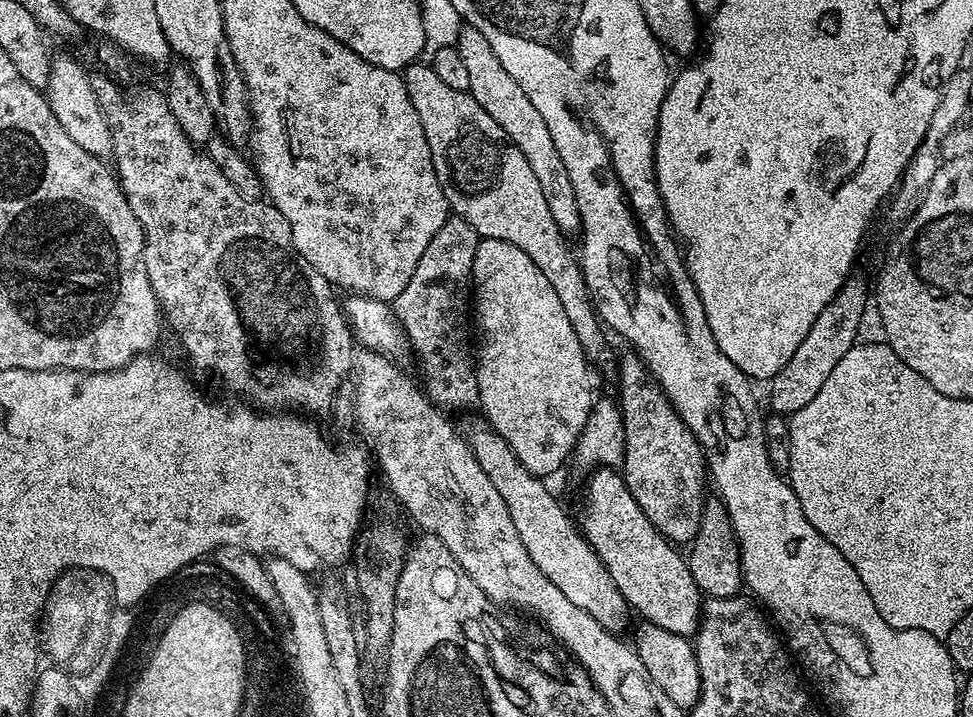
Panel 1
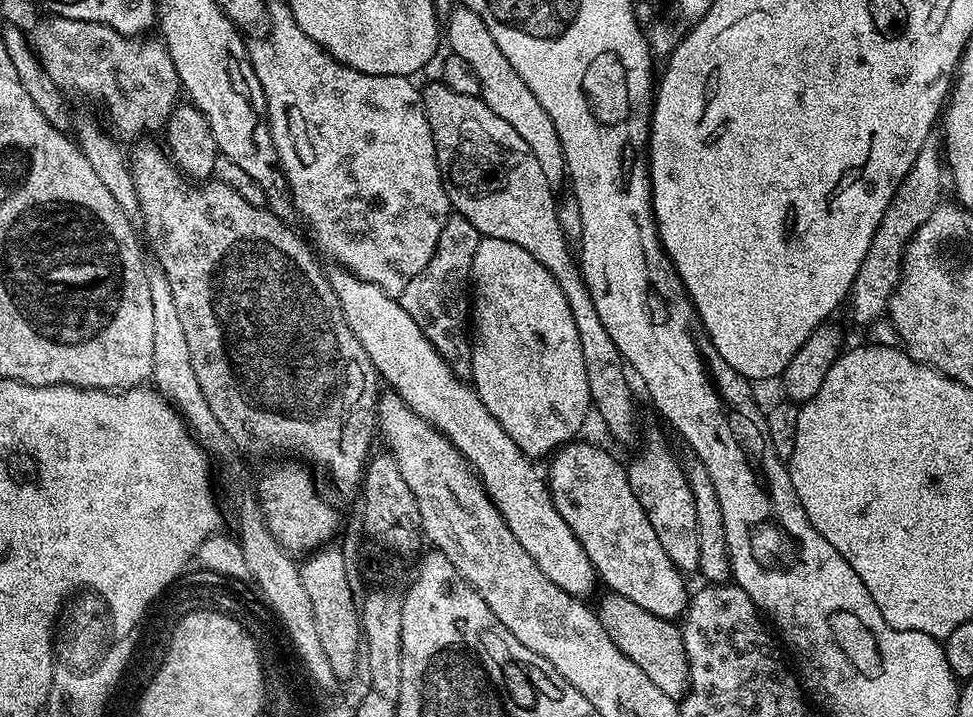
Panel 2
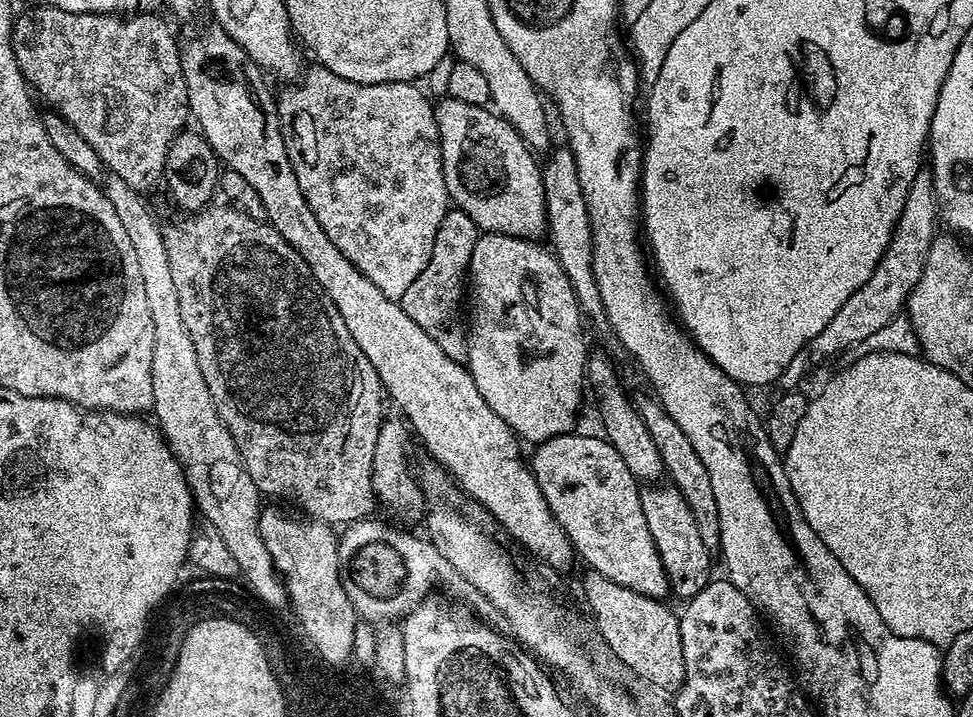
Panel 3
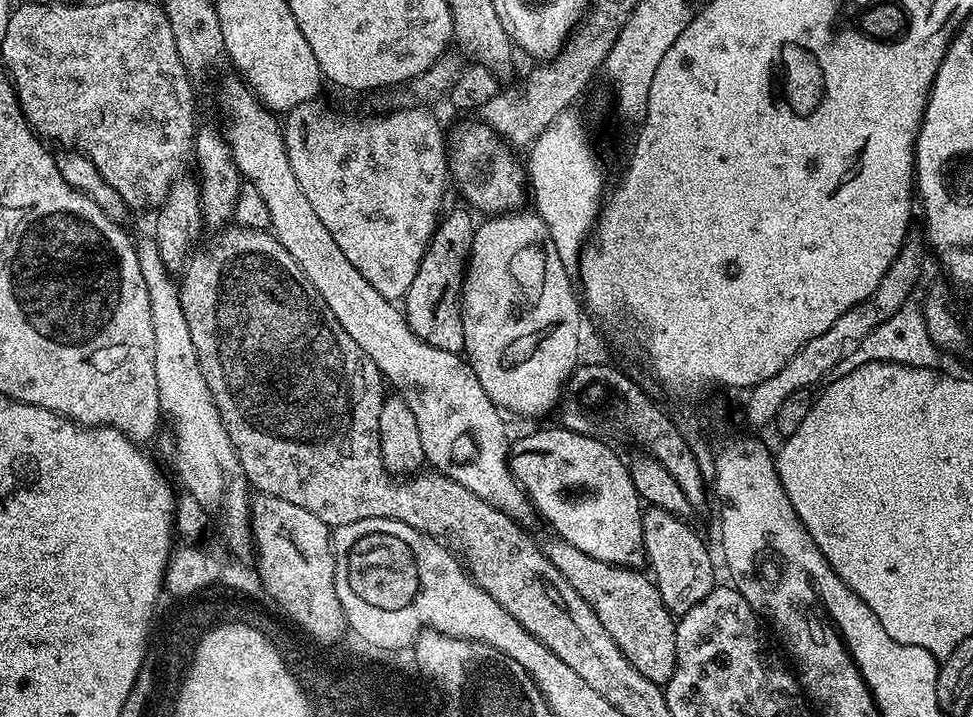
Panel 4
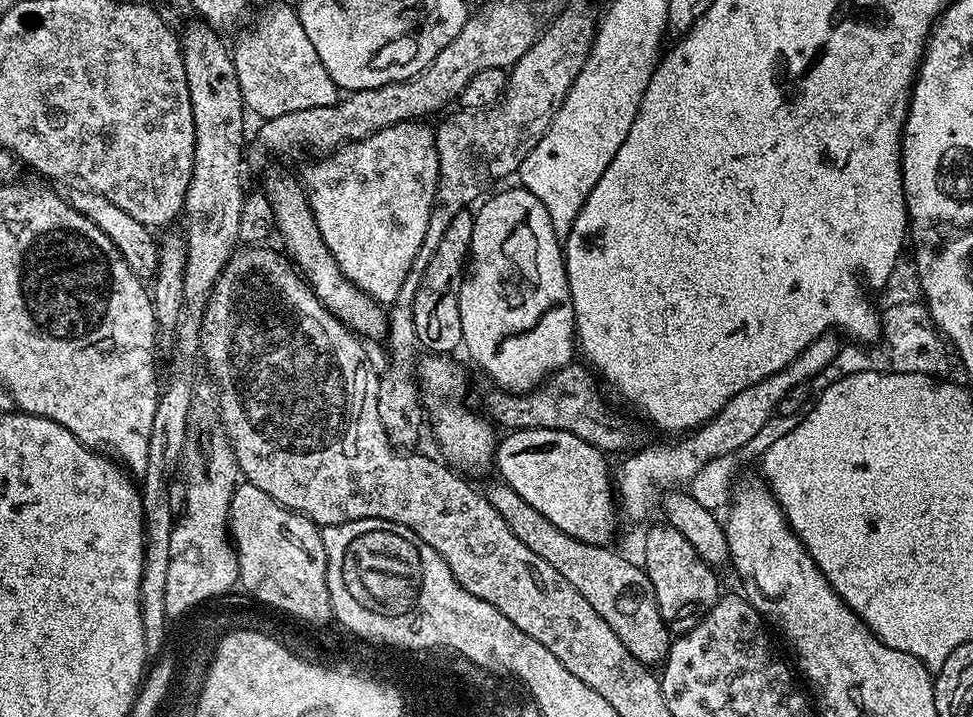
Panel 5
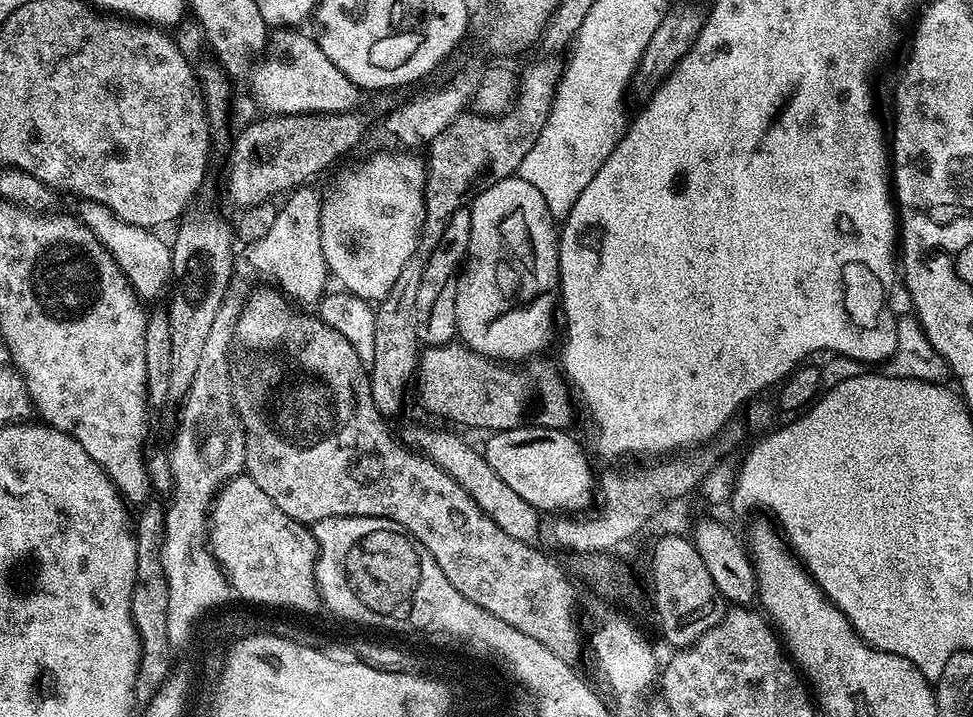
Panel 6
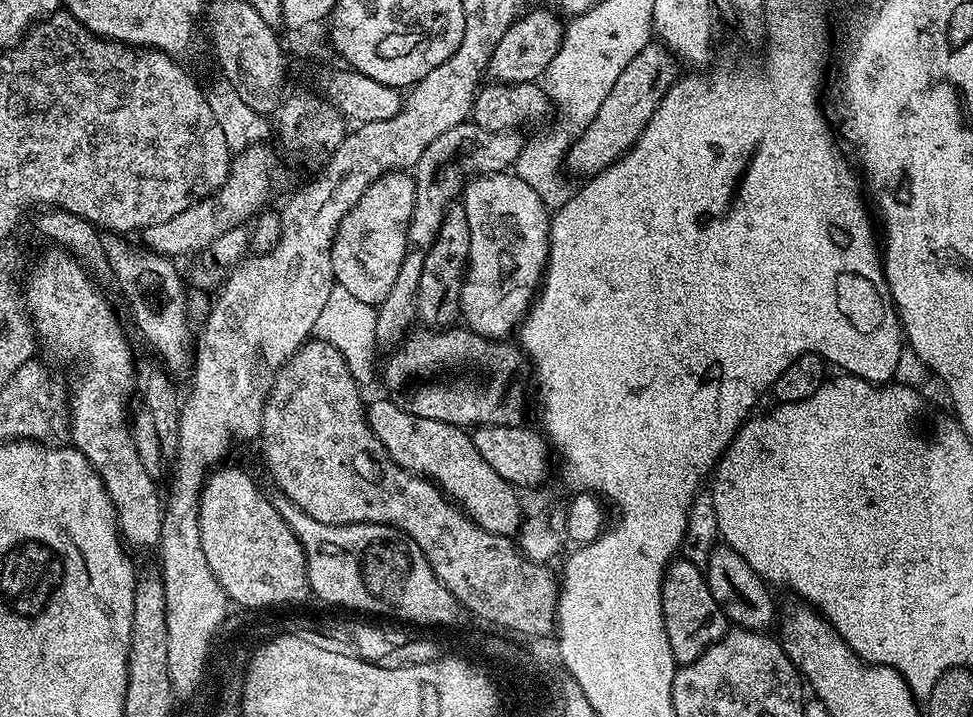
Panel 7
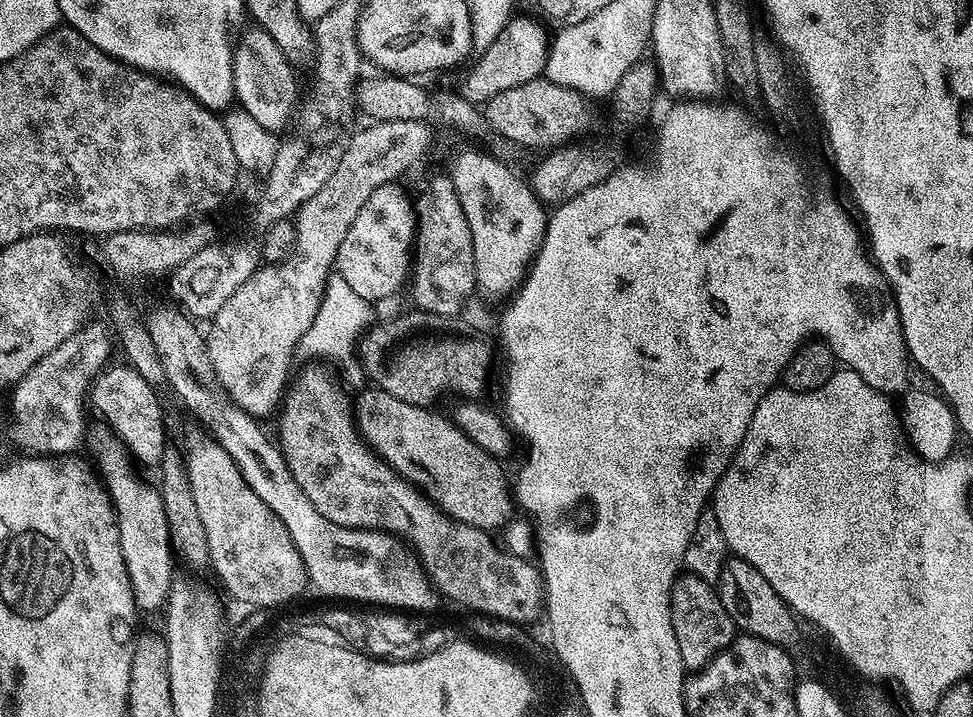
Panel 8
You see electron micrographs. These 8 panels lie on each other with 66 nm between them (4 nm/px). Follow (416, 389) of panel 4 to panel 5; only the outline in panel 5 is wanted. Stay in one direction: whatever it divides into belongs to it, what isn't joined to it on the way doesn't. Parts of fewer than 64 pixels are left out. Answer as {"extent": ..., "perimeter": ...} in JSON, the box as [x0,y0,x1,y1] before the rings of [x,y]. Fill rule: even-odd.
{"extent":[262,172,498,470],"perimeter":[[[272,172],[264,180],[262,192],[268,197],[270,206],[275,216],[275,231],[284,239],[287,255],[299,268],[313,294],[324,303],[324,307],[343,320],[351,331],[361,337],[380,336],[387,337],[388,317],[385,309],[377,304],[371,296],[368,296],[350,278],[346,278],[330,250],[322,242],[322,234],[318,230],[318,222],[312,213],[312,207],[308,205],[306,189],[299,179],[292,176],[283,176],[280,172]],[[428,354],[419,361],[418,387],[422,403],[431,420],[430,428],[436,431],[436,440],[440,443],[439,455],[456,470],[484,468],[493,463],[498,443],[497,429],[483,415],[475,416],[464,405],[468,396],[468,380],[452,359],[448,354]]]}

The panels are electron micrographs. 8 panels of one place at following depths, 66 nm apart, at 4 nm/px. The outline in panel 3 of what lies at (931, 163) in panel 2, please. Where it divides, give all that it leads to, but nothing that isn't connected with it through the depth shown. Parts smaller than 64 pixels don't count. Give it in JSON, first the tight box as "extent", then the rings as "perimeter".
{"extent":[778,170,938,389],"perimeter":[[[921,170],[906,194],[906,206],[902,206],[902,214],[896,223],[892,241],[886,246],[878,266],[874,266],[874,274],[870,274],[870,278],[862,282],[860,289],[850,294],[850,298],[846,298],[846,303],[840,307],[838,314],[830,318],[826,330],[822,330],[822,334],[818,334],[818,338],[814,338],[808,345],[806,354],[795,356],[788,363],[778,381],[781,389],[799,389],[800,379],[807,374],[811,364],[816,364],[819,360],[828,360],[839,352],[854,349],[856,344],[865,341],[870,334],[877,333],[882,326],[886,326],[905,311],[908,296],[922,276],[932,239],[938,234],[936,224],[938,225],[938,209],[932,185],[932,173]]]}

